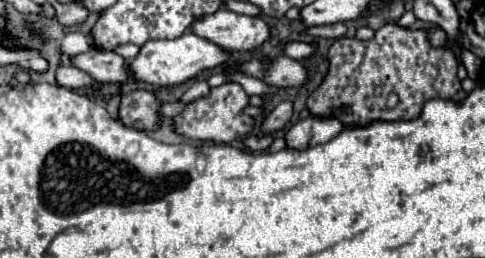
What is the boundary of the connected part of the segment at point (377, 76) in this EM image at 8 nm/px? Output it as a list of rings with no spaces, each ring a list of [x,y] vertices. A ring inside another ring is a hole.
[[[387,23],[375,31],[371,41],[341,37],[331,45],[329,73],[319,89],[307,99],[307,107],[319,117],[339,113],[343,125],[367,125],[375,119],[417,119],[427,99],[439,97],[459,103],[467,97],[461,89],[457,67],[459,61],[455,53],[447,47],[431,47],[427,31],[411,31],[397,23]],[[389,93],[399,97],[399,103],[393,109],[387,109]]]

